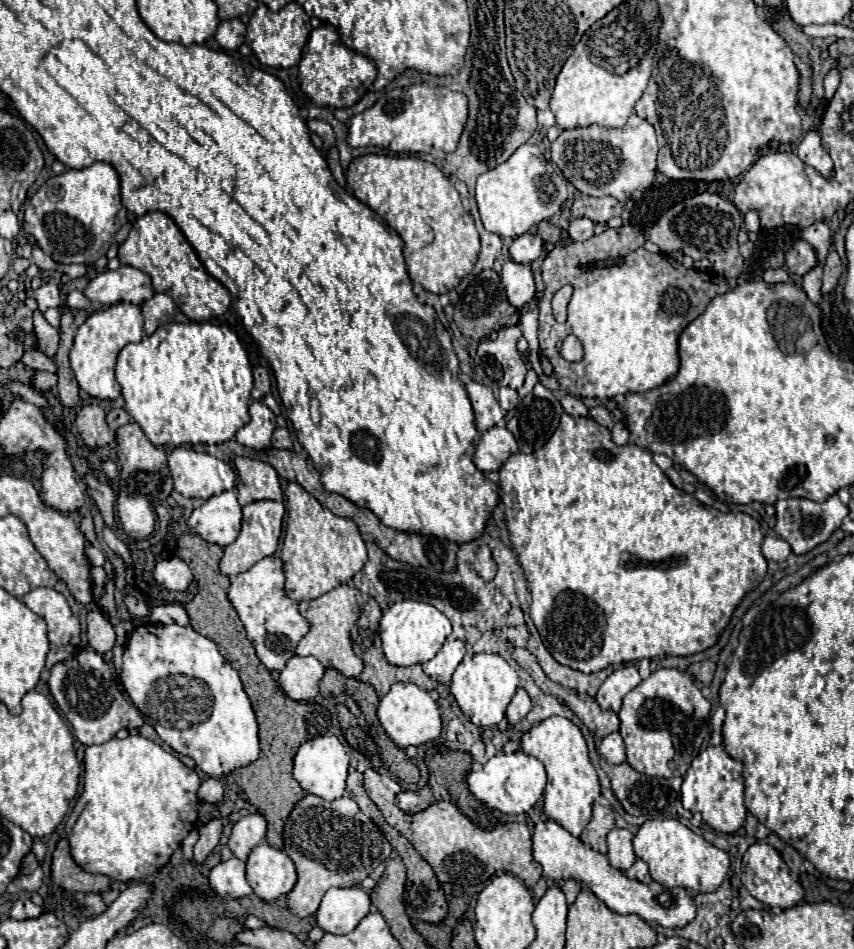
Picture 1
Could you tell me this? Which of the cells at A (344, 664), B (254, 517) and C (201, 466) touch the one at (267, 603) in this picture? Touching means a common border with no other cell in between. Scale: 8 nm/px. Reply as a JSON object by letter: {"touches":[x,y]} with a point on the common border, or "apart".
{"A":{"touches":[308,627]},"B":{"touches":[252,565]},"C":"apart"}

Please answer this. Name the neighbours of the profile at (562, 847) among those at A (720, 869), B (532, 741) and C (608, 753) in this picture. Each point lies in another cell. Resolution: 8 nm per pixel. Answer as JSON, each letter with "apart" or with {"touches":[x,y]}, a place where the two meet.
{"A":{"touches":[673,887]},"B":{"touches":[562,826]},"C":"apart"}

